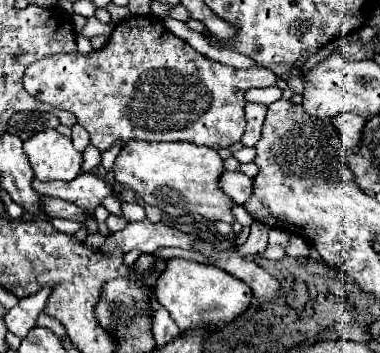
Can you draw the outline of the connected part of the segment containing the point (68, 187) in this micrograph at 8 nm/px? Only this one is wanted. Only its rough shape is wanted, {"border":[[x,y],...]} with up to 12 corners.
{"border":[[94,174],[70,182],[40,182],[32,188],[88,212],[88,234],[98,231],[96,206],[114,194],[112,186]]}

